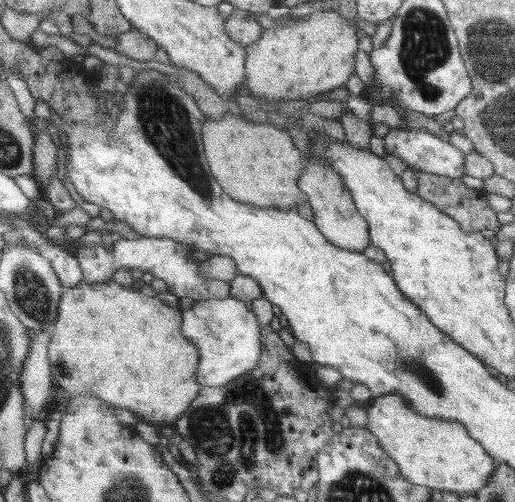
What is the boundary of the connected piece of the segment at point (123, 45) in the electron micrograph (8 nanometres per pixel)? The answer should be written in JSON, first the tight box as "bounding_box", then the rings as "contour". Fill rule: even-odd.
{"bounding_box":[115,28,159,62],"contour":[[[135,28],[117,36],[115,52],[138,62],[148,62],[154,60],[159,49],[158,43],[152,37]]]}

